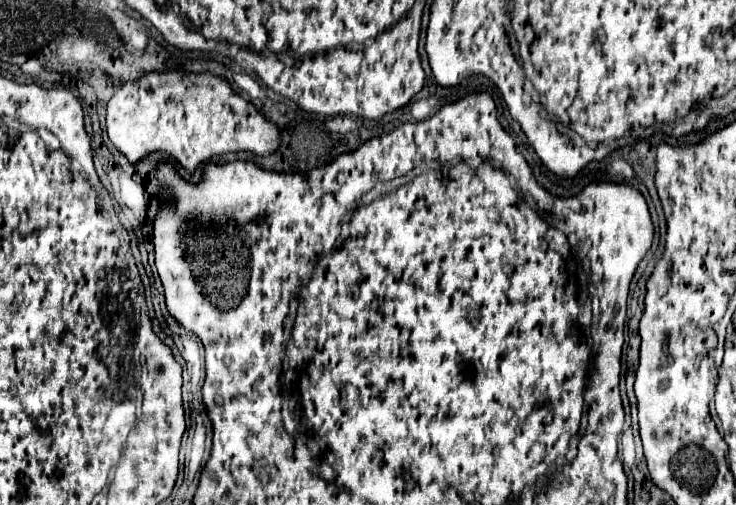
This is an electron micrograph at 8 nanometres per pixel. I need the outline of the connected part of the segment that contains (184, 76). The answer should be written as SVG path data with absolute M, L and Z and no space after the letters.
M147 72L135 80L121 82L107 104L107 134L115 148L119 148L131 164L141 162L151 152L165 152L173 156L187 172L195 172L203 160L217 154L249 151L259 156L273 154L281 146L281 132L255 104L233 92L225 78L211 72Z

